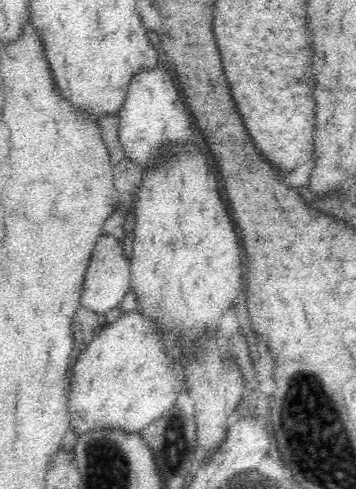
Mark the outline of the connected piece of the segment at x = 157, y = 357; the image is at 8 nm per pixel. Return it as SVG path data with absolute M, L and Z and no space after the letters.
M135 309L107 324L78 354L67 379L67 409L70 429L76 436L100 429L138 433L169 408L184 385L174 356L164 347L156 333L156 323Z

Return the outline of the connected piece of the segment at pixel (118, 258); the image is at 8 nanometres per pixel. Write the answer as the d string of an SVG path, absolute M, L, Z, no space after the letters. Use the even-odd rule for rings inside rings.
M100 236L96 250L92 254L90 266L83 282L80 303L96 314L104 315L108 311L120 308L125 296L131 290L131 271L128 258L124 256L123 244L114 236Z

